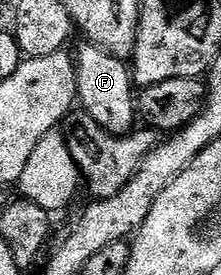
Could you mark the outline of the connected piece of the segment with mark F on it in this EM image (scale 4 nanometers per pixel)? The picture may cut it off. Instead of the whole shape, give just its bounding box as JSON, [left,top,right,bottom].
[76,44,136,136]

